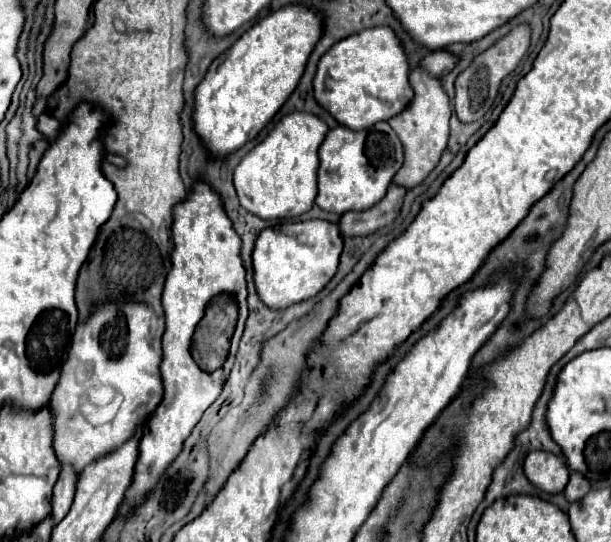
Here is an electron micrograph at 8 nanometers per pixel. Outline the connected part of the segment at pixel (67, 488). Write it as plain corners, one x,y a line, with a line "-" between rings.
63,466
59,480
55,484
53,490
53,518
55,524
61,522
61,518
69,512
73,496
75,496
75,486
77,486
77,472
73,470
73,466

